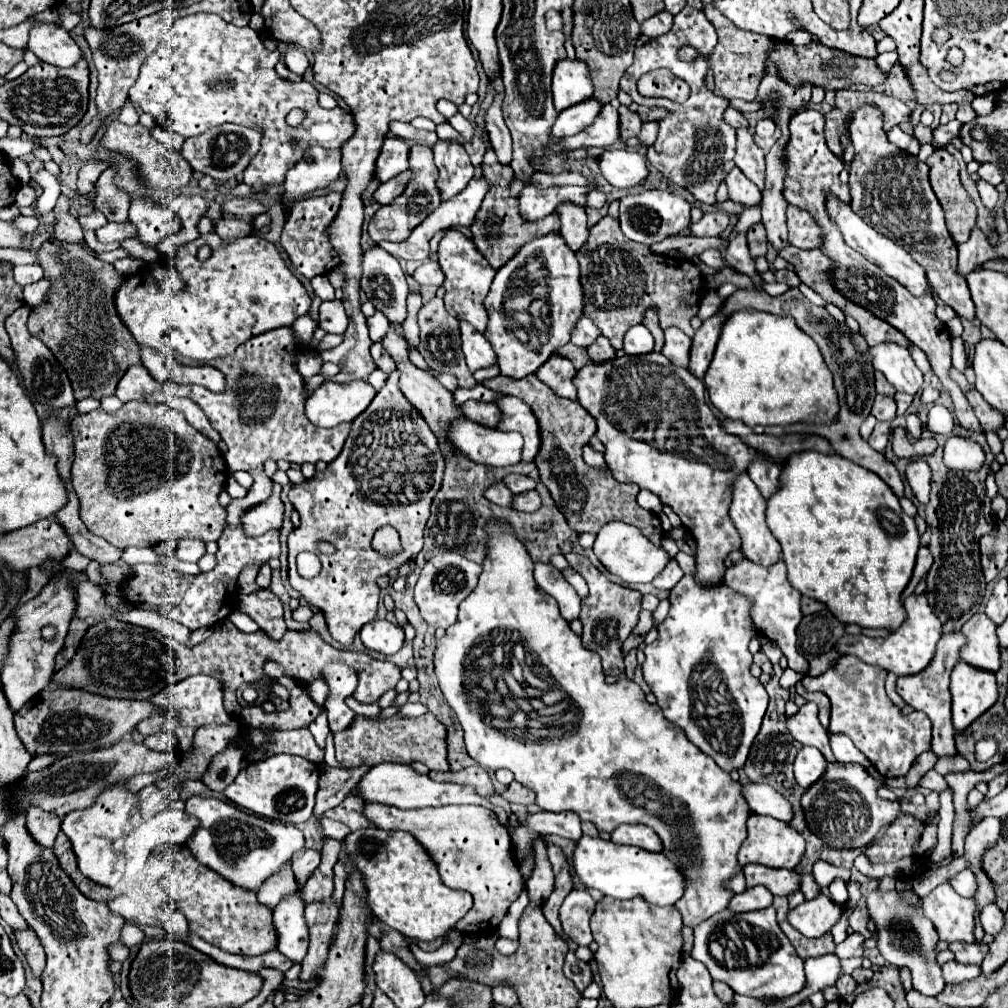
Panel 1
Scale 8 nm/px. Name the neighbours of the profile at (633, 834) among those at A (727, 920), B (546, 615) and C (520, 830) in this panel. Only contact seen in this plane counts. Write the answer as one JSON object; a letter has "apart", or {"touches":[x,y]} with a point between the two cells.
{"A":"apart","B":{"touches":[647,826]},"C":"apart"}

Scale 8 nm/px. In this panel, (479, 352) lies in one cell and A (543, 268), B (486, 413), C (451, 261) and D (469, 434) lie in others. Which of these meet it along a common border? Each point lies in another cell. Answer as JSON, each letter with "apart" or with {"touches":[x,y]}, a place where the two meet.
{"A":{"touches":[491,346]},"B":"apart","C":{"touches":[472,325]},"D":"apart"}

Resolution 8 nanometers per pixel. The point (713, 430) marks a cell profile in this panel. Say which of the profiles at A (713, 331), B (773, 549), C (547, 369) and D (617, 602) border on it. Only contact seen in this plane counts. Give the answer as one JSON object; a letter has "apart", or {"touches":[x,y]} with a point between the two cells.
{"A":{"touches":[694,374]},"B":{"touches":[730,514]},"C":{"touches":[576,386]},"D":"apart"}

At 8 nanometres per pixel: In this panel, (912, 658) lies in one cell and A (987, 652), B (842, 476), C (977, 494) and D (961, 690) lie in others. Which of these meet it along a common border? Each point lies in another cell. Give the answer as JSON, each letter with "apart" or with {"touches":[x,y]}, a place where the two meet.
{"A":"apart","B":{"touches":[903,621]},"C":{"touches":[934,612]},"D":"apart"}

